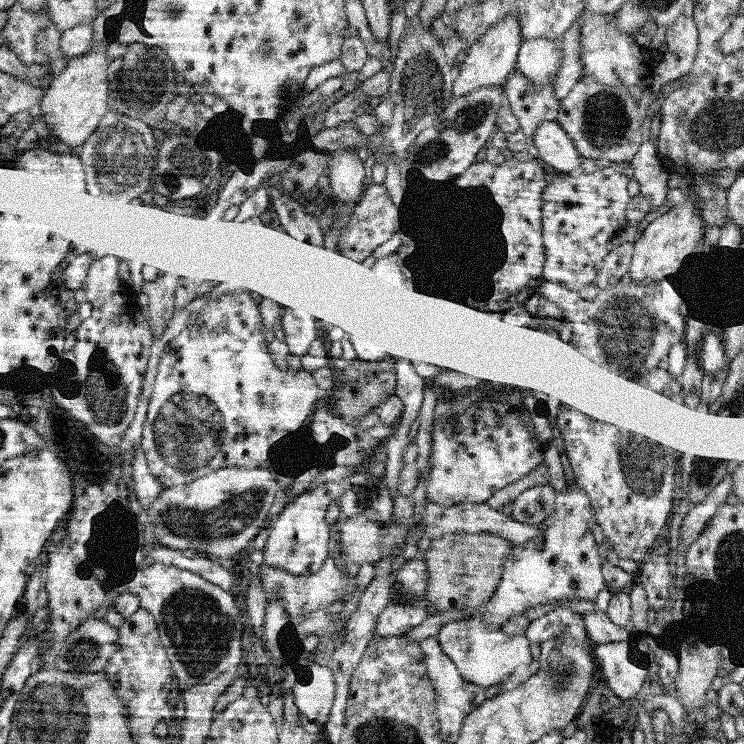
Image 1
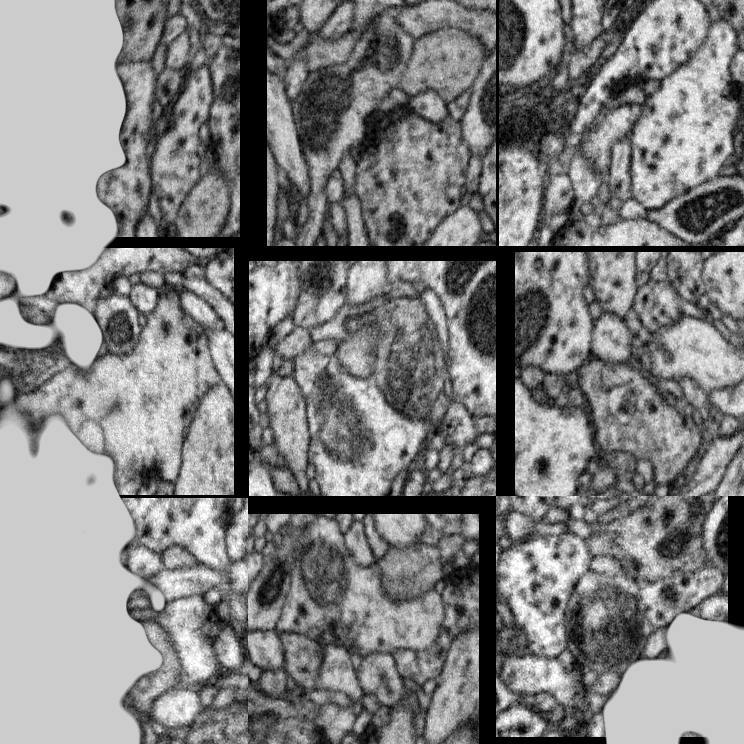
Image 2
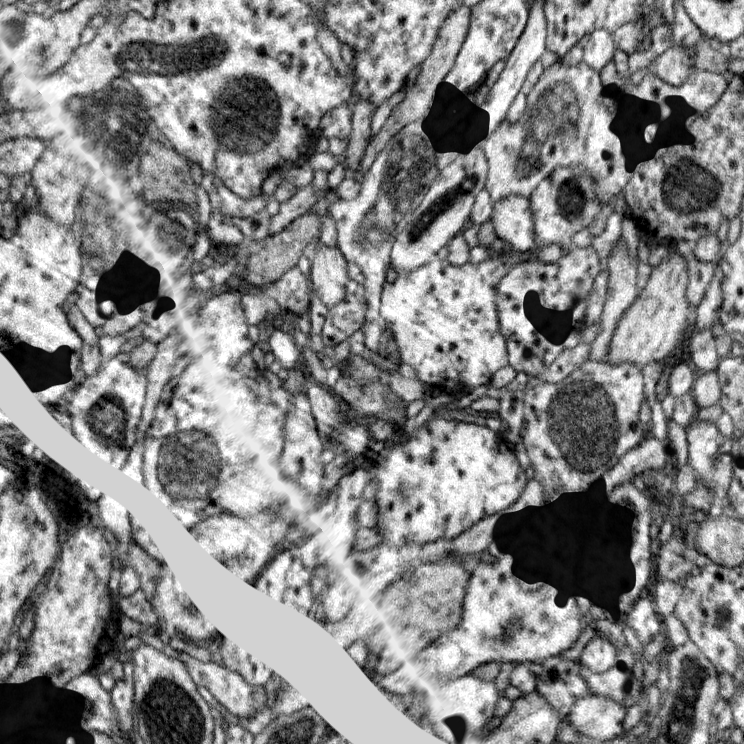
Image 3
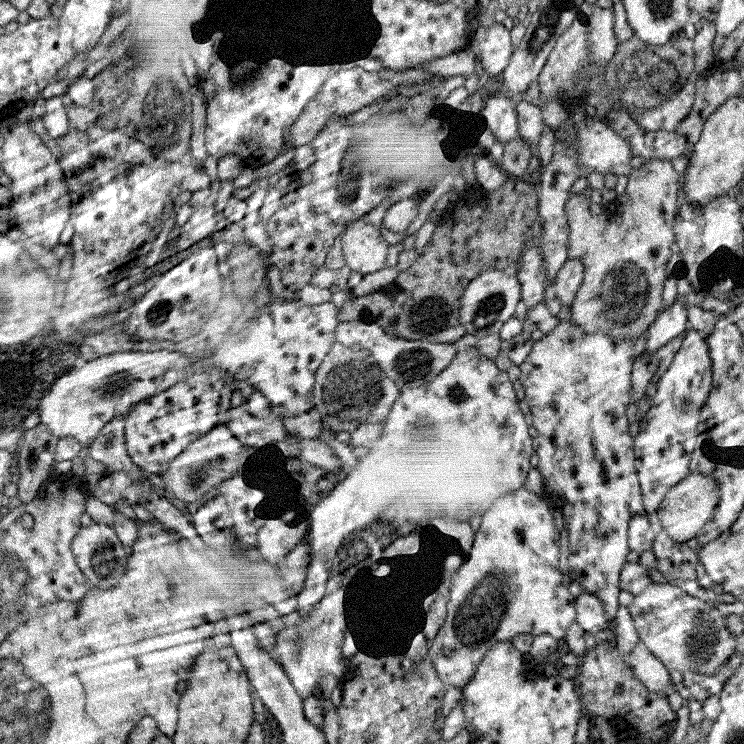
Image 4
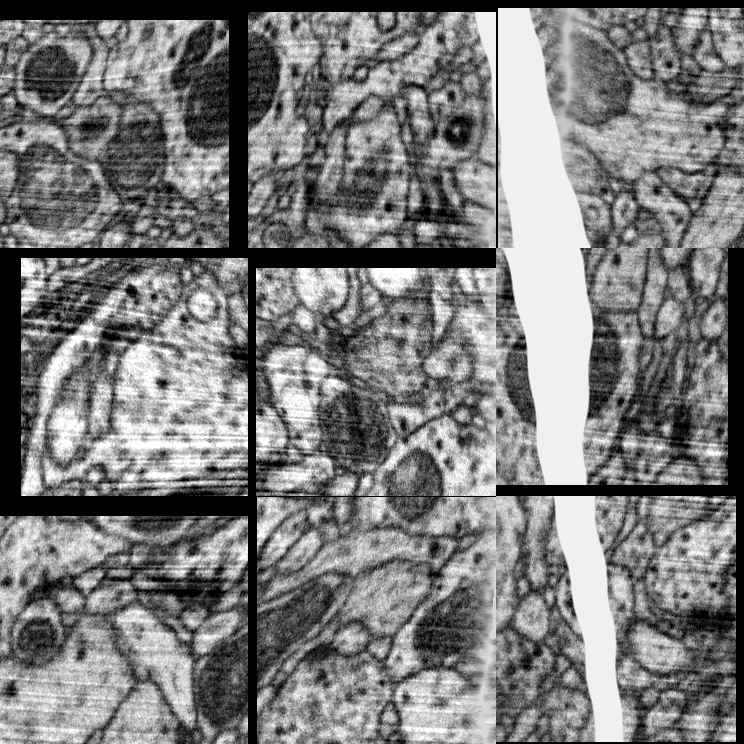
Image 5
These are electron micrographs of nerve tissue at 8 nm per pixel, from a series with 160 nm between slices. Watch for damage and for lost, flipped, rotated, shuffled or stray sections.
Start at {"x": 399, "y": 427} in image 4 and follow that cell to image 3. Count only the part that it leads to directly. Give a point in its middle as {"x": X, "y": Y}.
{"x": 445, "y": 476}

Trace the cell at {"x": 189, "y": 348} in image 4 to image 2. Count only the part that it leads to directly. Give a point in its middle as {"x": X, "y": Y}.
{"x": 684, "y": 137}

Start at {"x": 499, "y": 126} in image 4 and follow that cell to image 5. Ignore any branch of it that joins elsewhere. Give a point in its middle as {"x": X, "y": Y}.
{"x": 476, "y": 180}

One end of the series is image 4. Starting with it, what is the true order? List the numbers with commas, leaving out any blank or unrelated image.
4, 2, 5, 3, 1

